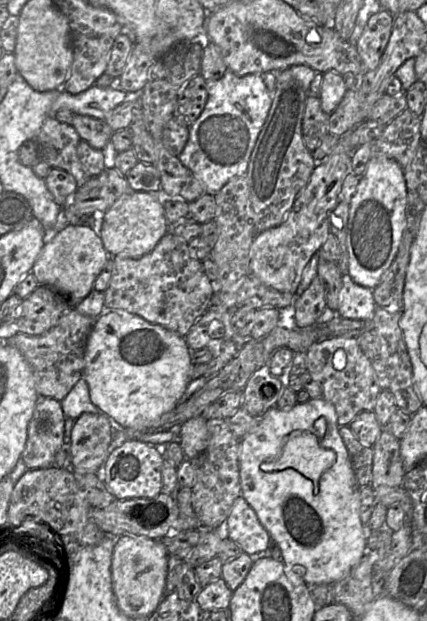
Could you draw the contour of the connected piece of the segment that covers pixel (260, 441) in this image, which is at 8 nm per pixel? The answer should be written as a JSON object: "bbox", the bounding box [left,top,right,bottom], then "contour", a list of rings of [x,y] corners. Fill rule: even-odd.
{"bbox":[239,398,367,586],"contour":[[[310,398],[304,403],[297,402],[290,409],[282,410],[276,406],[268,409],[260,418],[257,426],[239,442],[239,472],[241,495],[255,511],[259,521],[268,531],[271,540],[280,548],[283,562],[296,572],[308,586],[327,583],[334,584],[347,577],[367,550],[367,530],[360,520],[360,486],[358,485],[349,452],[339,433],[339,424],[334,405],[324,399]],[[319,417],[326,420],[325,435],[319,439],[319,444],[325,449],[331,449],[336,454],[334,464],[325,471],[319,480],[319,493],[314,494],[312,480],[306,478],[293,468],[278,471],[261,470],[262,462],[277,460],[281,454],[288,435],[296,430],[310,431],[315,434],[314,422]]]}

